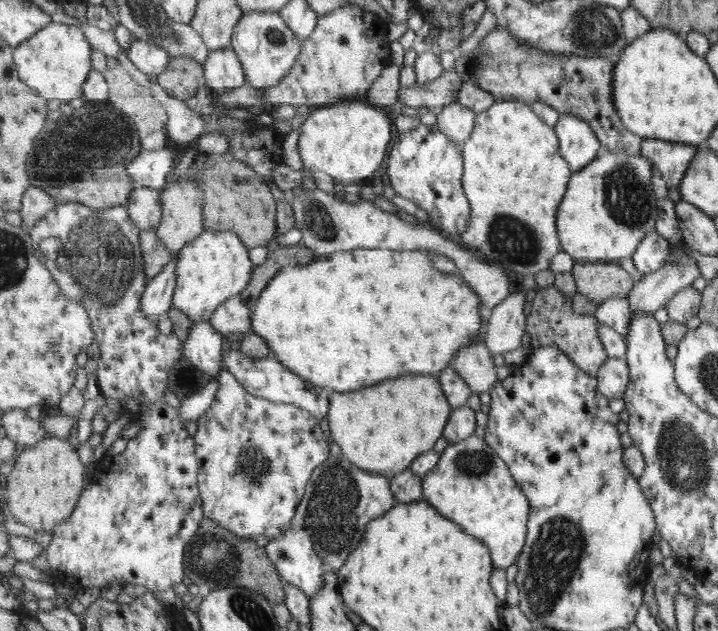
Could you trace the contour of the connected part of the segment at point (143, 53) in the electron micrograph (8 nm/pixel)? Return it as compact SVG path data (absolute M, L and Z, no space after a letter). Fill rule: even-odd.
M137 38L132 39L130 43L128 57L146 75L160 75L172 58L168 49Z

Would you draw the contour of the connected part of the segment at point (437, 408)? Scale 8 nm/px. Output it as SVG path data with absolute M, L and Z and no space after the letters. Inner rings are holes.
M407 376L397 380L385 380L361 392L349 392L349 394L332 392L328 422L332 440L353 465L367 472L382 474L391 480L395 475L409 469L424 452L436 447L437 441L444 436L452 409L439 378Z

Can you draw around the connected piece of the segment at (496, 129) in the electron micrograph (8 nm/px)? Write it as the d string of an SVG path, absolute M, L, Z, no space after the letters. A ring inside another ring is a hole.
M501 101L493 103L485 112L480 112L476 115L476 127L469 140L463 144L464 152L464 194L469 196L469 202L473 204L473 220L469 220L467 231L463 233L459 240L463 243L465 248L473 250L484 259L501 266L504 270L512 270L521 275L537 274L541 270L549 269L551 266L551 259L559 252L562 252L560 233L557 230L557 218L560 212L560 205L564 197L567 195L570 180L572 179L573 172L572 166L564 156L561 156L560 137L557 136L556 128L547 124L541 117L533 110L531 105L523 104L519 101Z

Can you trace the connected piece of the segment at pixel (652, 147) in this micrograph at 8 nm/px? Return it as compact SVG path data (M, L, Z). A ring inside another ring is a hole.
M642 139L642 154L661 171L669 189L679 190L685 173L699 153L699 146L659 139Z

